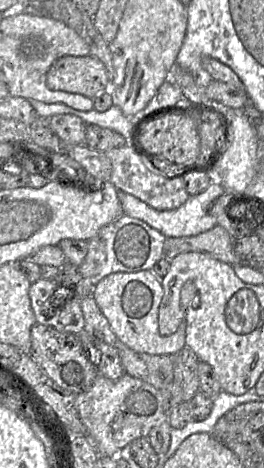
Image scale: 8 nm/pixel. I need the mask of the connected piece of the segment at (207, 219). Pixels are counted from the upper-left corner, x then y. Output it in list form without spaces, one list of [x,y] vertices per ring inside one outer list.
[[[214,179],[205,191],[190,196],[182,206],[173,210],[156,210],[138,198],[122,192],[119,193],[119,199],[124,214],[143,221],[166,238],[189,237],[204,233],[217,225],[216,219],[210,214],[210,207],[225,193],[222,184]]]

